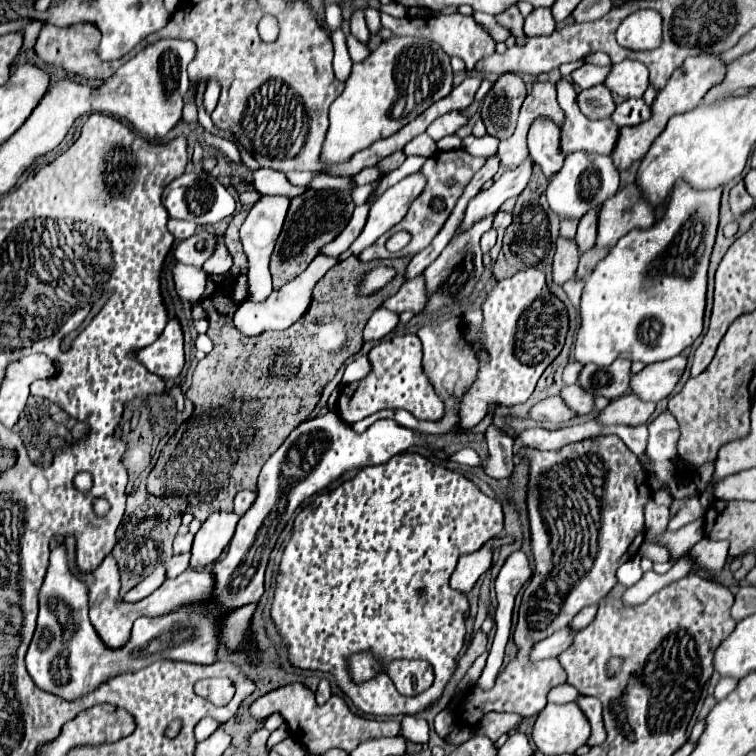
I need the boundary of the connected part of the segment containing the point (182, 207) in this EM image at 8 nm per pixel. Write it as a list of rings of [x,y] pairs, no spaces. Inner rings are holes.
[[[195,166],[189,172],[185,172],[183,176],[179,176],[177,180],[173,180],[163,192],[163,204],[169,212],[169,216],[177,218],[177,220],[169,220],[169,232],[177,238],[177,242],[193,236],[195,224],[203,224],[203,226],[217,224],[219,220],[223,220],[225,216],[231,216],[235,212],[235,198],[215,176],[205,172],[203,166]]]

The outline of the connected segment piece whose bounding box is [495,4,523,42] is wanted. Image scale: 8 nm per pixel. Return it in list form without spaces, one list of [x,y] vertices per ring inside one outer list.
[[[513,4],[507,8],[507,12],[501,12],[495,16],[497,24],[503,24],[507,28],[511,28],[511,34],[517,36],[517,42],[523,42],[523,16],[519,12],[519,8]]]

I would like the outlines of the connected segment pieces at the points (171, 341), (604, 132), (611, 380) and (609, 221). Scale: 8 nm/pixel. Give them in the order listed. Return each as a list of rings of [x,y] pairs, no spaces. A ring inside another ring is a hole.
[[[173,316],[163,334],[151,344],[137,350],[135,358],[149,370],[163,378],[177,378],[185,366],[185,350],[183,350],[183,328],[181,320]]]
[[[567,80],[557,84],[557,100],[565,112],[565,122],[561,126],[561,154],[569,156],[573,152],[591,152],[591,154],[611,154],[619,128],[605,120],[589,120],[577,108],[577,92]]]
[[[615,360],[607,368],[597,364],[585,364],[579,372],[577,384],[591,392],[593,396],[605,396],[609,400],[623,396],[629,390],[629,374],[631,362],[629,360]]]
[[[635,184],[625,186],[597,212],[597,244],[595,248],[611,250],[621,236],[631,230],[647,230],[655,224],[655,212],[645,202],[639,200]]]

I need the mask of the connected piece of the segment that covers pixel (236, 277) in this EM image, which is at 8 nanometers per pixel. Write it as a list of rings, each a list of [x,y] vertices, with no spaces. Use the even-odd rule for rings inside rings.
[[[237,212],[223,236],[233,256],[233,268],[227,274],[208,275],[206,291],[199,300],[209,314],[211,326],[207,336],[213,340],[213,350],[197,364],[191,388],[185,392],[195,404],[193,416],[185,420],[165,444],[147,478],[147,494],[165,494],[167,484],[175,484],[175,492],[169,494],[169,498],[173,498],[169,504],[171,510],[181,514],[189,510],[201,522],[213,512],[233,512],[233,498],[239,490],[257,490],[257,476],[267,458],[285,442],[295,426],[309,418],[319,402],[315,396],[321,396],[325,384],[333,380],[341,364],[361,350],[361,336],[369,316],[385,298],[401,288],[405,268],[411,260],[411,256],[405,256],[363,264],[359,258],[349,256],[337,262],[315,284],[307,312],[287,330],[255,336],[259,344],[253,346],[249,342],[251,338],[239,334],[231,324],[235,308],[249,297],[247,258],[243,256],[237,236],[237,226],[243,224],[245,214],[247,212]],[[377,266],[395,268],[395,278],[379,292],[359,296],[363,276]],[[293,354],[299,362],[289,362]]]

